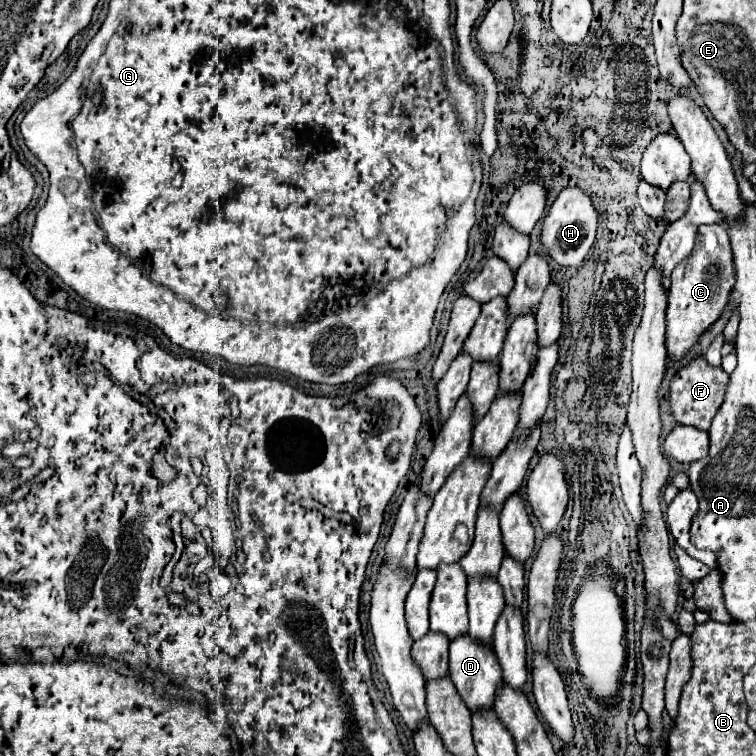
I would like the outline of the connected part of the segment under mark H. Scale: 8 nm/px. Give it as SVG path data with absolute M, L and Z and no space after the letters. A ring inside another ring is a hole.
M564 188L558 198L554 200L552 208L548 210L544 218L544 228L542 228L542 248L546 254L556 260L560 266L570 266L578 268L584 258L588 256L594 238L596 238L596 228L598 228L598 212L592 206L592 200L588 194L582 192L582 188Z

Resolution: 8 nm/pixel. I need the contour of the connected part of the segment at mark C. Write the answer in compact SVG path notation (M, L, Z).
M720 224L700 228L694 250L672 272L672 288L668 290L666 310L666 352L670 362L686 358L700 336L720 318L734 288L734 276L734 258L732 248L728 246L726 228Z

